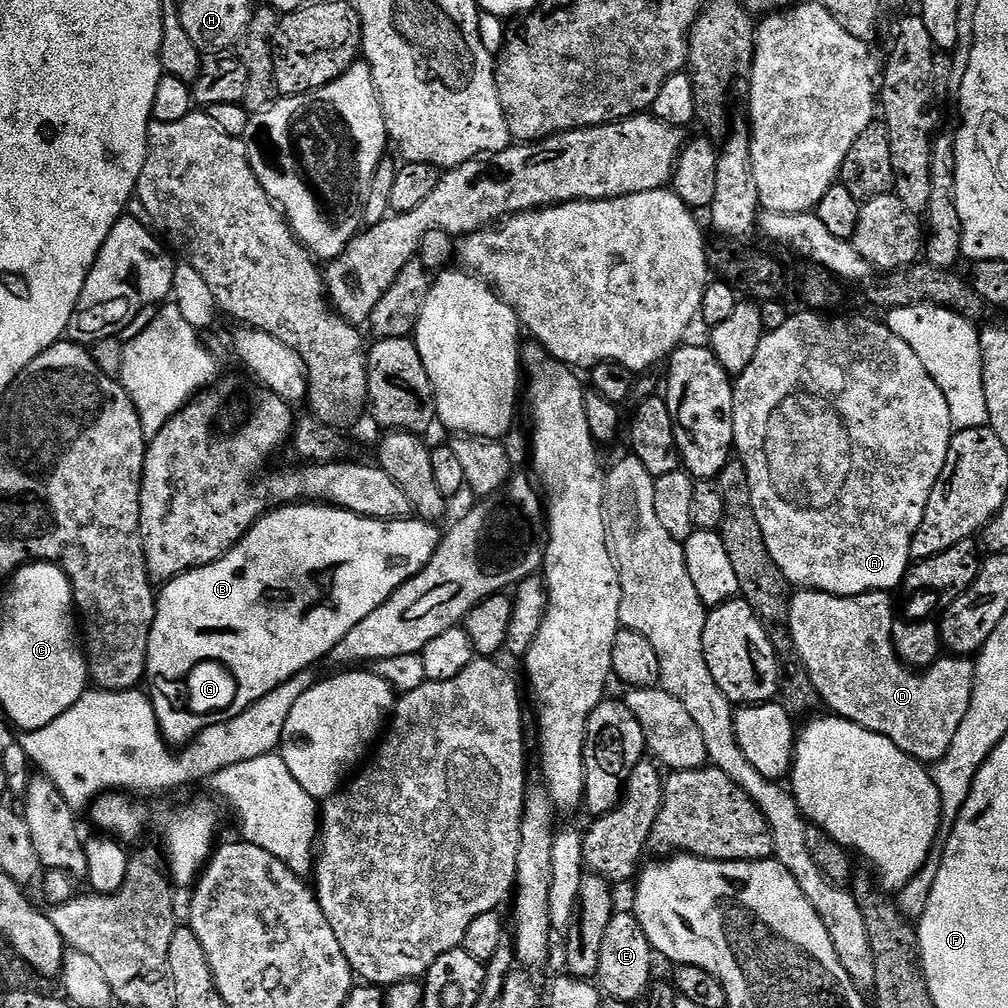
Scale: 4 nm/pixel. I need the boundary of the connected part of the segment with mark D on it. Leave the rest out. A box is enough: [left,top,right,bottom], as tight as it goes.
[788,590,976,765]

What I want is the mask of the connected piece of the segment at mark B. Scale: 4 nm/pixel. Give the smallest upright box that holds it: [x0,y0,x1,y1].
[147,502,442,710]

